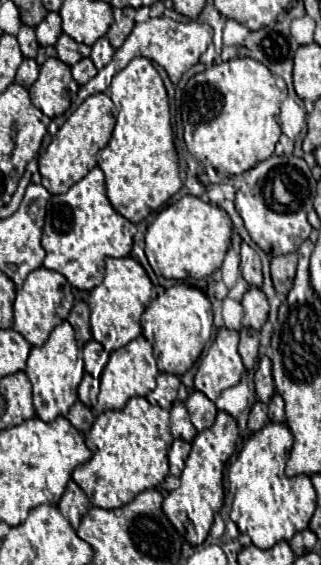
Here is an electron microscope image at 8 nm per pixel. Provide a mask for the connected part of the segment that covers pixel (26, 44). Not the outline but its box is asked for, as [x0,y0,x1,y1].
[17,26,37,58]

